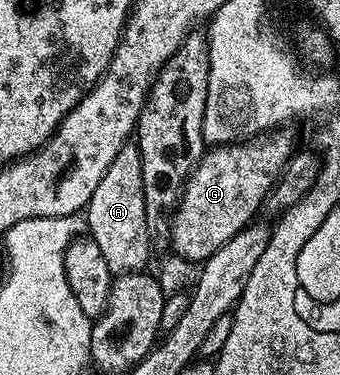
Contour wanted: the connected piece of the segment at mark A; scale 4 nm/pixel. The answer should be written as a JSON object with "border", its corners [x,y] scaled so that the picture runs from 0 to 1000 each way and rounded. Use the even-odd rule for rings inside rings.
{"border":[[[376,384],[344,405],[321,437],[285,512],[250,552],[250,603],[262,632],[309,680],[329,733],[403,731],[435,717],[432,696],[450,680],[450,648],[426,587],[426,501],[415,491],[415,405],[406,387]]]}

